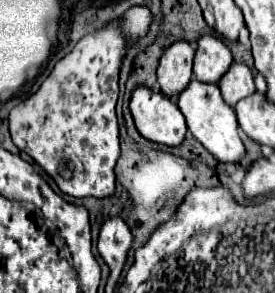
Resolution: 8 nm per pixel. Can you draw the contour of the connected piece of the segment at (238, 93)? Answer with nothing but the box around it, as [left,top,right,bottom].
[218,63,256,105]

